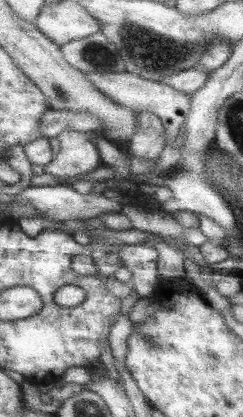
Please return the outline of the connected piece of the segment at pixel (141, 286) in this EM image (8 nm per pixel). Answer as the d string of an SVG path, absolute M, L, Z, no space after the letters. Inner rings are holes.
M139 243L124 246L120 251L121 261L124 261L125 269L132 273L135 291L141 297L153 297L160 286L158 270L161 267L161 256L156 249Z

